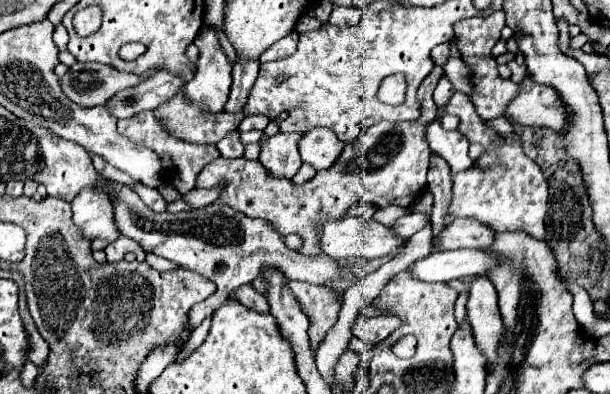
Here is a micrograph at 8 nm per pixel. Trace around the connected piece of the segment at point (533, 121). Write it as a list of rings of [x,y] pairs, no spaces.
[[[531,76],[523,78],[517,96],[505,108],[505,116],[521,126],[545,126],[555,132],[561,132],[565,124],[565,114],[561,114],[553,90],[537,86]]]

